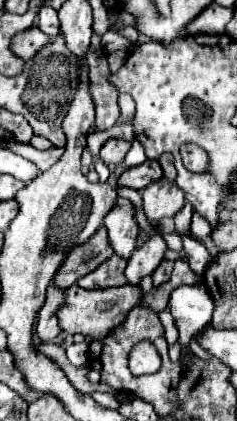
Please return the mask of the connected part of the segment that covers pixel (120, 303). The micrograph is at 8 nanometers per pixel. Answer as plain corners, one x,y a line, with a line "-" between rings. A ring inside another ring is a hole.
71,285
69,289
65,289
63,295
65,295
65,303
57,309
59,327
71,335
83,333
83,335
91,335
93,339
101,339
113,327
125,321
129,309
133,309
141,297
141,287
123,285
123,287
113,287
113,289
87,291
87,289
81,289
79,285

